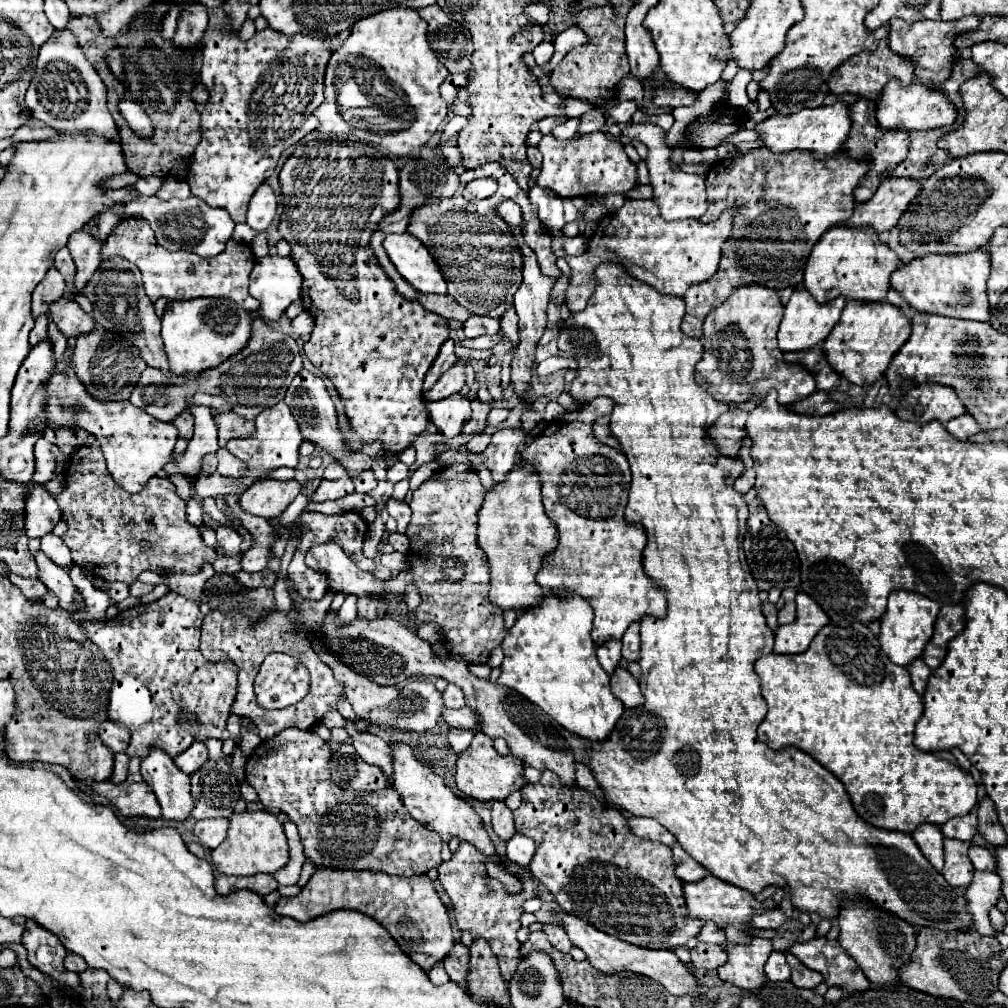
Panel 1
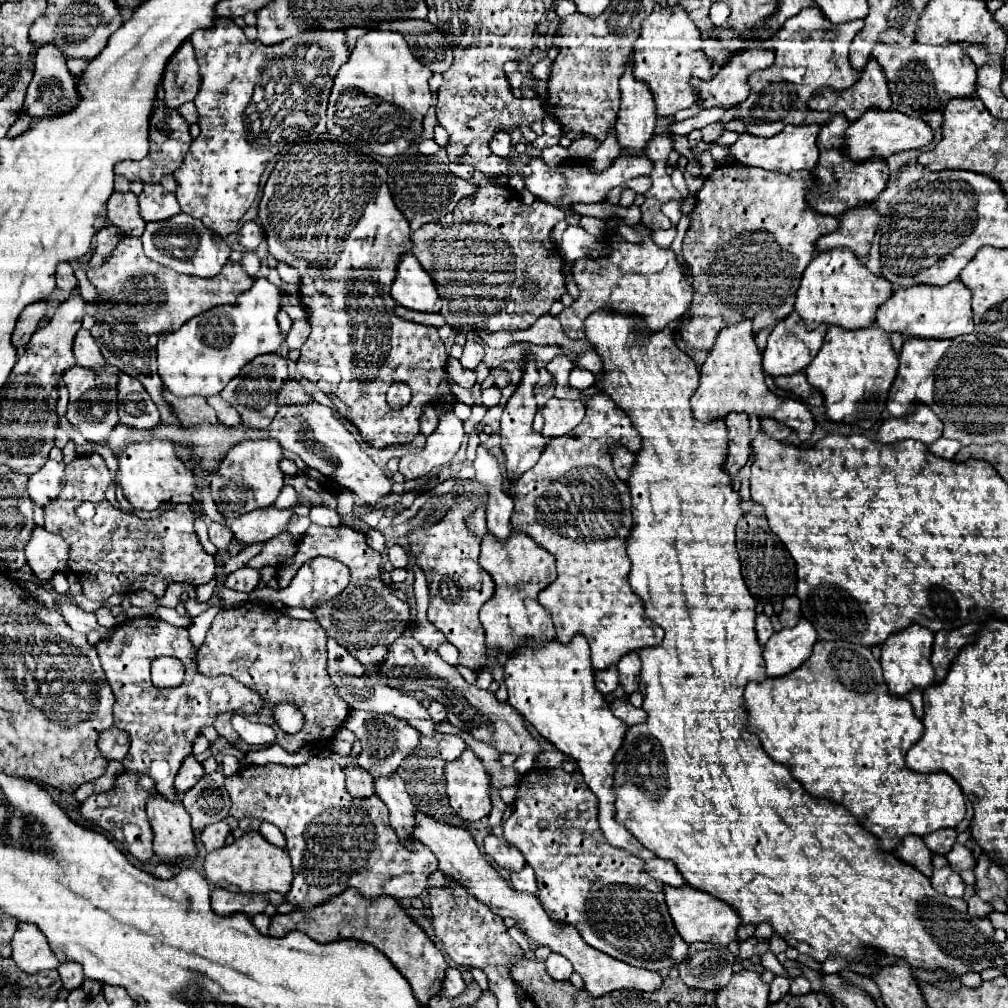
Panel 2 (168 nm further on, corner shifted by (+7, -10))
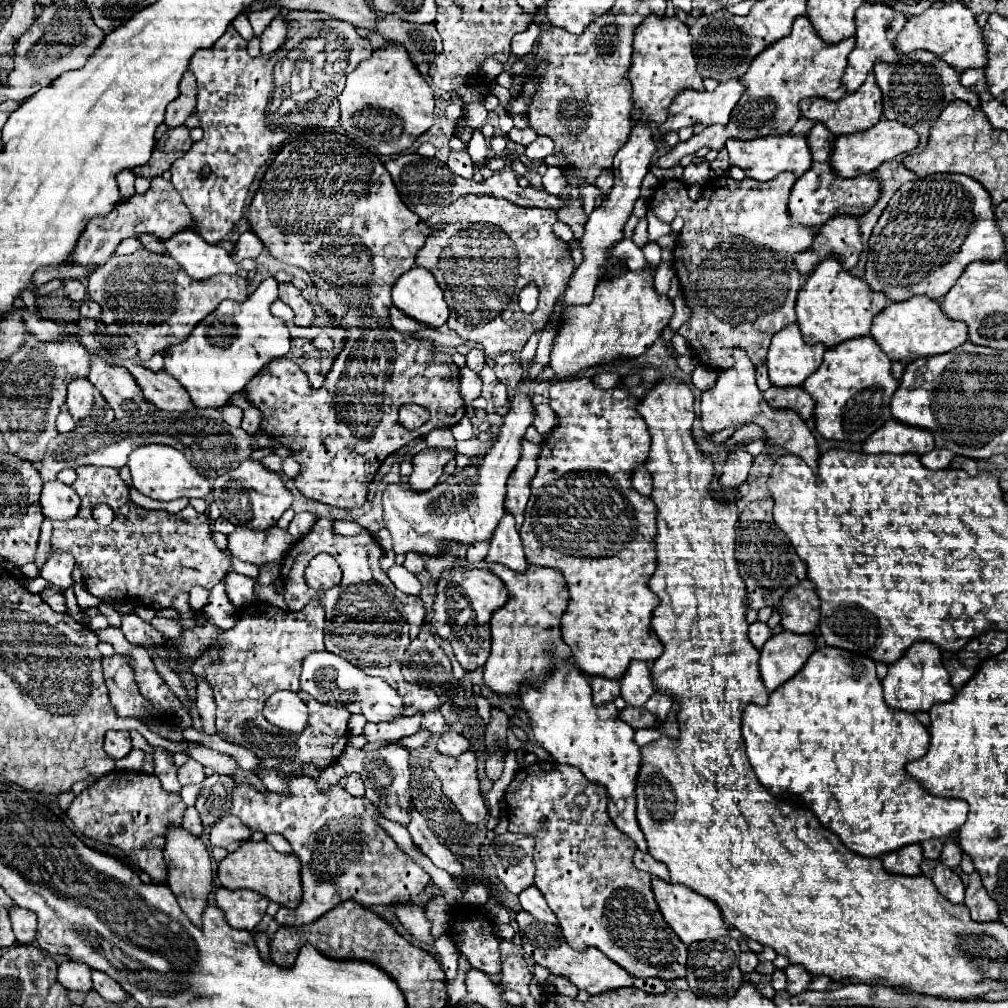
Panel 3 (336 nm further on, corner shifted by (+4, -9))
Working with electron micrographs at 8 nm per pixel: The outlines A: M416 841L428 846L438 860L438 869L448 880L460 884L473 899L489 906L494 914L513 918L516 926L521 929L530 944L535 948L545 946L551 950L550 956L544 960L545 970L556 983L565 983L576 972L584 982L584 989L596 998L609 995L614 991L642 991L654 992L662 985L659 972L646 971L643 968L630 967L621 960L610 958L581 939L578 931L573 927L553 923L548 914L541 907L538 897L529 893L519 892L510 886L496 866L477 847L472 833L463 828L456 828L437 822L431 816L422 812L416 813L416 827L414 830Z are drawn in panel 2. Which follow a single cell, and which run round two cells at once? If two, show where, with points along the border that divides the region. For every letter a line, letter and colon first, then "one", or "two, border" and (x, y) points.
A: two, border (551, 953), (554, 952), (562, 955), (570, 963), (574, 971)

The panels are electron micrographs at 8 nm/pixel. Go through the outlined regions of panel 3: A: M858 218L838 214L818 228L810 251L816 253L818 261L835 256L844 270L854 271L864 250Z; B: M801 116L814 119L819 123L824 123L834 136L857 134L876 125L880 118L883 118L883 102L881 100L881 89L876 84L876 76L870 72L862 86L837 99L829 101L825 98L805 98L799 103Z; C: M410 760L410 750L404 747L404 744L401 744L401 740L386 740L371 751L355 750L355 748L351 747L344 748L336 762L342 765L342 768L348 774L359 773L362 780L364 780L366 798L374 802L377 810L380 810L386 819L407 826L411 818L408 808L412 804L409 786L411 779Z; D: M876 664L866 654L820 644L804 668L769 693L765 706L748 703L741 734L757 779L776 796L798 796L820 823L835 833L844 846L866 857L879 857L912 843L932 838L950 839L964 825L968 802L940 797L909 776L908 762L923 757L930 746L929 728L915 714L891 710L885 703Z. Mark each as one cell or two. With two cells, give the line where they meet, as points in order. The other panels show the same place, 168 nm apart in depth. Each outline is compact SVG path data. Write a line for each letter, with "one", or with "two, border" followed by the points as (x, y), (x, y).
A: one
B: one
C: one
D: one

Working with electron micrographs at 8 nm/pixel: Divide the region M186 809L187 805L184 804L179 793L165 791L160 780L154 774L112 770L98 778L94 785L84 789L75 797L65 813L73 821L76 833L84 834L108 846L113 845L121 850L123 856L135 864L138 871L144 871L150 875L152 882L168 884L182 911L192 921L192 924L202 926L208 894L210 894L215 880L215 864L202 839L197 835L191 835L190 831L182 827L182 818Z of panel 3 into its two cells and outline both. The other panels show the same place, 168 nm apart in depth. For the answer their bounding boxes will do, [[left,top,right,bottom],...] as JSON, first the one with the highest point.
[[65,770,186,882],[164,825,214,926]]

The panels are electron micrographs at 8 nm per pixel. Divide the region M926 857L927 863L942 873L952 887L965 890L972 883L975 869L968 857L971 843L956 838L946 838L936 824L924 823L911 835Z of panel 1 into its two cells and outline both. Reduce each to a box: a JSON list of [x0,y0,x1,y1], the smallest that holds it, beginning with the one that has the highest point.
[[911,823,944,872],[941,839,975,890]]

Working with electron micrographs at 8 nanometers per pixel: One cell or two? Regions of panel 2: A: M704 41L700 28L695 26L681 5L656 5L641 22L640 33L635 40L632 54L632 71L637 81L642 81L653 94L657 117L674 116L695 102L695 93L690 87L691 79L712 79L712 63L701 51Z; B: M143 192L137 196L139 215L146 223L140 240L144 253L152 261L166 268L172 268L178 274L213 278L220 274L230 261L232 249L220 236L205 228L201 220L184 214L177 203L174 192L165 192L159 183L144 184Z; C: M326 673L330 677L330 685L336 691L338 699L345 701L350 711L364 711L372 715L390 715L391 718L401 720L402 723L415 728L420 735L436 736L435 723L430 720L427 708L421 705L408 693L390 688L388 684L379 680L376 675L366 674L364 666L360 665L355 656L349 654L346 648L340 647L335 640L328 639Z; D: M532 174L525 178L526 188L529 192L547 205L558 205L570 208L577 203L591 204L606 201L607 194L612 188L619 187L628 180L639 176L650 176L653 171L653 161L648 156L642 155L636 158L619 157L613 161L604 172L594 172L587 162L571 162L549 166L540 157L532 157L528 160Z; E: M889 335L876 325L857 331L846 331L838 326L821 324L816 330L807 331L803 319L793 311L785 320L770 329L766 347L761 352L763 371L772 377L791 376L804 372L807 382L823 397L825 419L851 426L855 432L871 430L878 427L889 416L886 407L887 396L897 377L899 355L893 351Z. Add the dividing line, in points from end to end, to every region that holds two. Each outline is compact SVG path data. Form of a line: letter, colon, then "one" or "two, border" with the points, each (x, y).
A: one
B: two, border (181, 213), (176, 213), (170, 218), (146, 223)
C: one
D: one
E: two, border (828, 326), (823, 343), (804, 371)

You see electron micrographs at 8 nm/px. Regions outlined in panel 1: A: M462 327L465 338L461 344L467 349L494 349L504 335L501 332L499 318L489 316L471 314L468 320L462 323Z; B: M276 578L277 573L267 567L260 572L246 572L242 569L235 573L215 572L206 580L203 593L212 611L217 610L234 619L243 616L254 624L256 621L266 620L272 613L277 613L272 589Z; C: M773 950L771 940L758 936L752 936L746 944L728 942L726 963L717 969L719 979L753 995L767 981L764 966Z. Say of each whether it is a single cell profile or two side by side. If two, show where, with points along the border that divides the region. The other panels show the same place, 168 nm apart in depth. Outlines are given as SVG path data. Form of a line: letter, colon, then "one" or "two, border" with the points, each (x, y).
A: two, border (500, 331), (493, 334), (482, 334), (465, 338)
B: two, border (234, 573), (233, 575), (243, 585), (271, 588)
C: one

